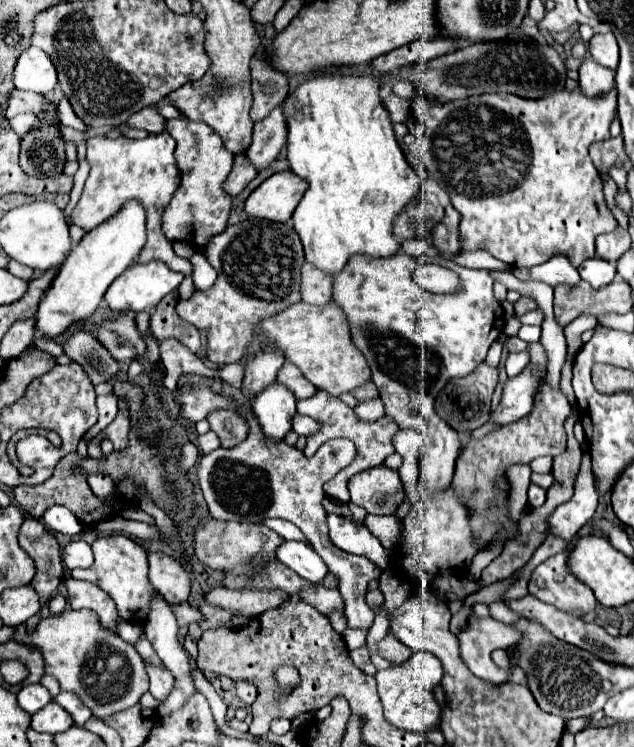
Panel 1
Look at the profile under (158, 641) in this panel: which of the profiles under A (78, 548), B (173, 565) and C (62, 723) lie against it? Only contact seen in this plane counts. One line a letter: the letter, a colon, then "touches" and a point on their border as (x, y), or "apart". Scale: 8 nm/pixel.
A: apart
B: touches (162, 598)
C: apart

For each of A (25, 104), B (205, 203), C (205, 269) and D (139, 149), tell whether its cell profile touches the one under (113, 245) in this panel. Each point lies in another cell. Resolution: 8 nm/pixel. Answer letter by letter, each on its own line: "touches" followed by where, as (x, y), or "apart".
A: apart
B: apart
C: apart
D: touches (119, 209)

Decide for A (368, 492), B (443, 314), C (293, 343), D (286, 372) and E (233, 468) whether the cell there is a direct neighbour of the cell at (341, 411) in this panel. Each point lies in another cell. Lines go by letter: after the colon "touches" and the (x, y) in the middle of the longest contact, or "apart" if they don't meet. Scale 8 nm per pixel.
A: touches (358, 473)
B: touches (393, 419)
C: touches (328, 392)
D: touches (309, 396)
E: touches (344, 467)

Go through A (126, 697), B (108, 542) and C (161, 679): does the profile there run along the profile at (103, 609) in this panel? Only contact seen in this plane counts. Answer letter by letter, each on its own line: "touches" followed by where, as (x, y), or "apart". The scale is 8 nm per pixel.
A: touches (94, 614)
B: touches (101, 589)
C: apart

